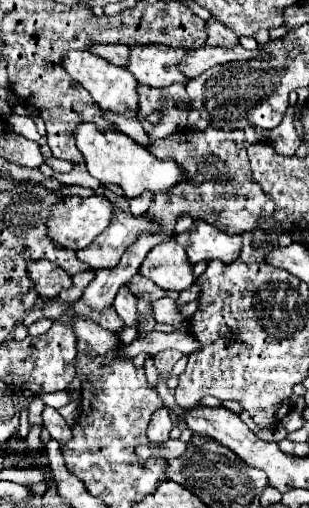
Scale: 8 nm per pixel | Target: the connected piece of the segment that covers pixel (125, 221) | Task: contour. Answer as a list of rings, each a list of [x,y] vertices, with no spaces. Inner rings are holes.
[[[116,210],[116,222],[122,222],[122,230],[106,230],[86,250],[78,250],[76,256],[80,262],[86,262],[94,270],[112,268],[120,262],[120,256],[128,244],[134,242],[138,232],[148,232],[150,224],[144,216],[134,218],[130,212]]]

